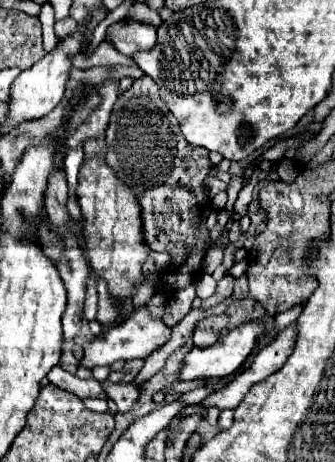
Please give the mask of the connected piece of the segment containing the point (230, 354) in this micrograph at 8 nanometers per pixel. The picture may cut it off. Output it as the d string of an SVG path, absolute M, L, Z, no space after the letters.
M250 321L246 325L240 325L236 329L232 329L228 335L224 335L220 341L216 341L214 345L210 347L192 347L184 361L180 363L180 369L178 369L178 381L190 381L190 379L212 379L212 377L226 377L230 373L234 373L244 361L246 357L250 355L254 343L258 341L258 337L262 335L262 325L258 321Z

